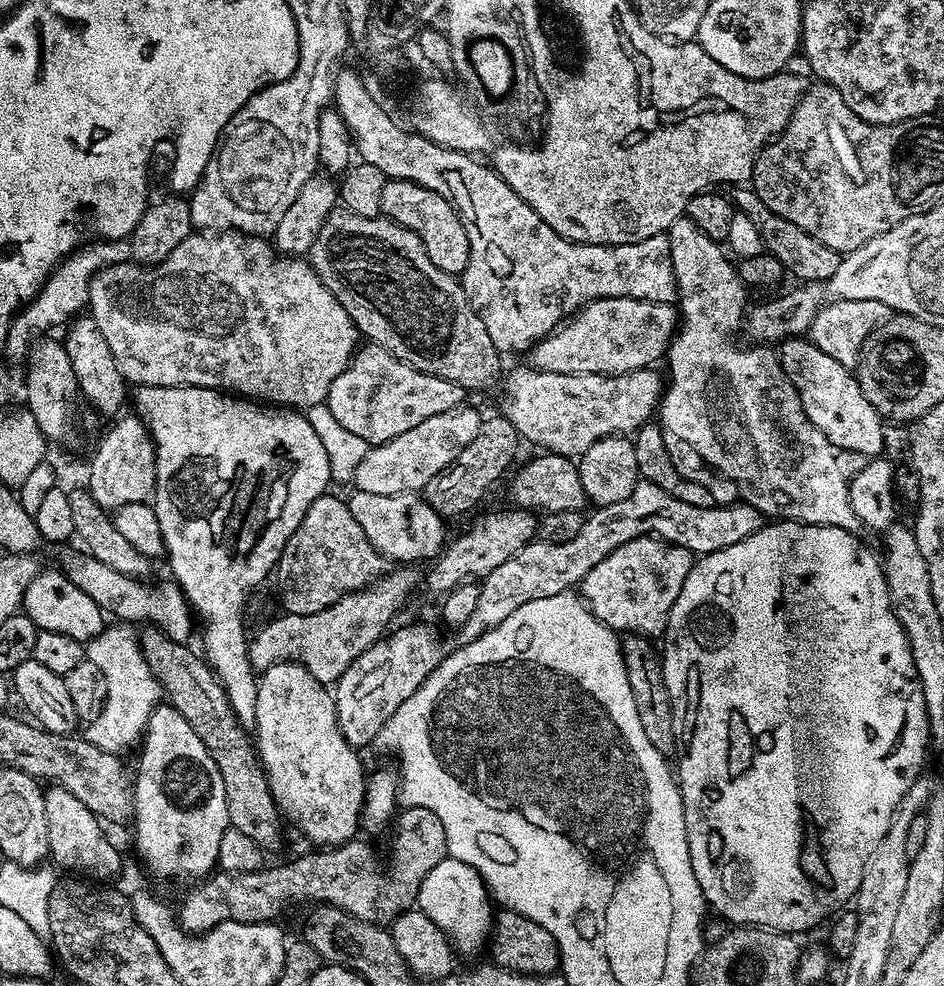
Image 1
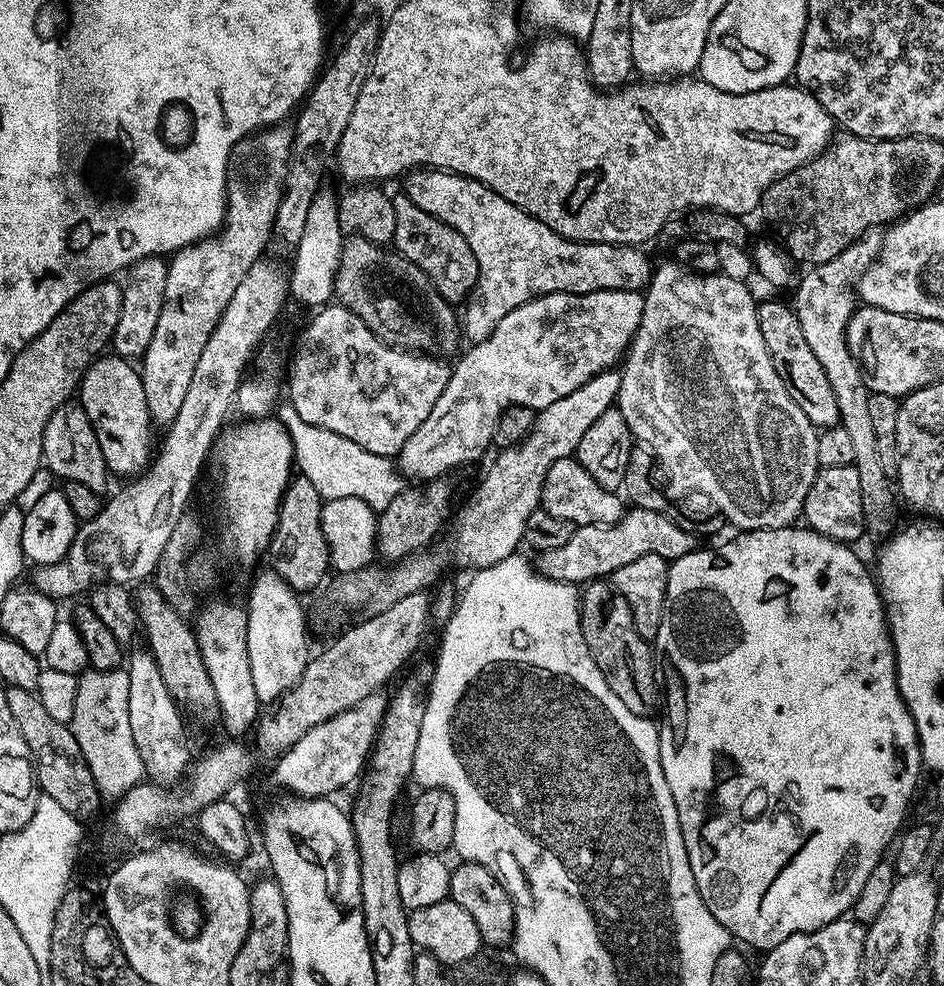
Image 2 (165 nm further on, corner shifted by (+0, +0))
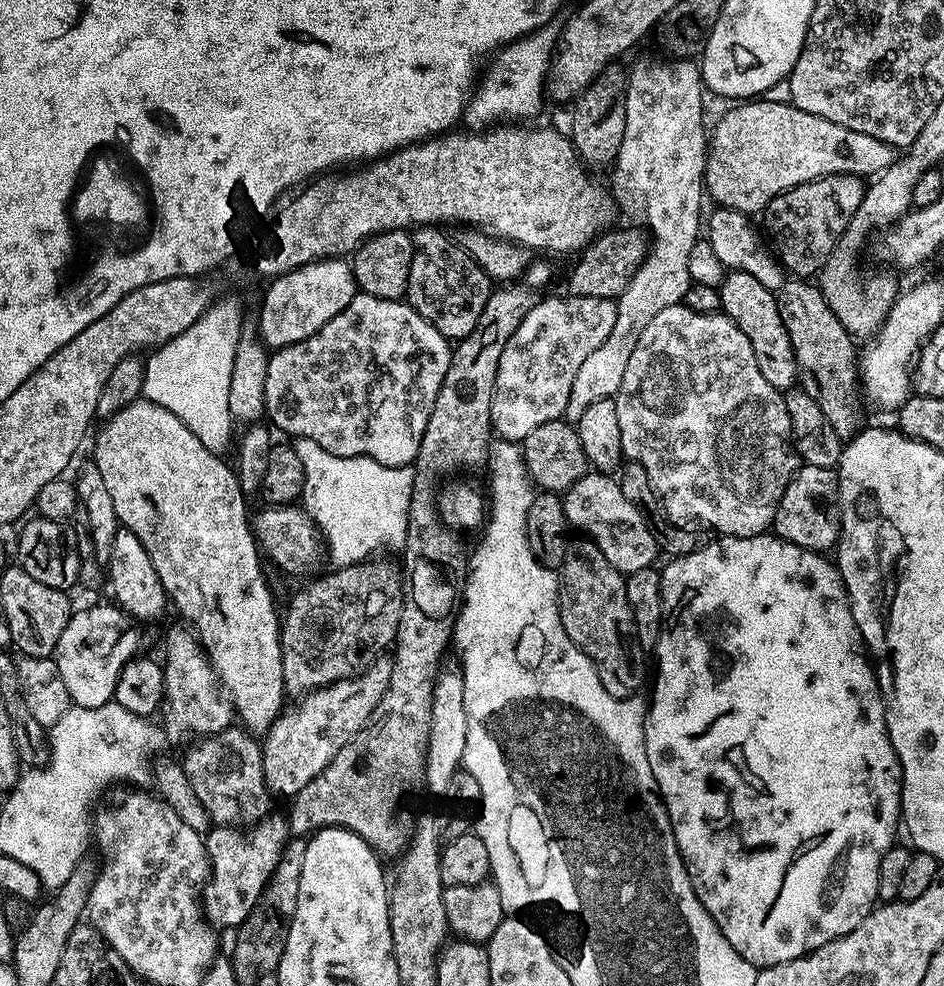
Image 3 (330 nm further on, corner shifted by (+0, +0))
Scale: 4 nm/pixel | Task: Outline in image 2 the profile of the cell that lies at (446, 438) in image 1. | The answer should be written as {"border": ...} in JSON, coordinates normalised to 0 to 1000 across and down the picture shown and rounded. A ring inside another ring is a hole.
{"border":[[[651,292],[641,296],[582,296],[540,314],[540,318],[523,331],[523,339],[505,344],[504,350],[484,369],[478,370],[476,386],[464,408],[460,408],[460,416],[456,416],[451,428],[447,428],[426,452],[422,463],[425,484],[436,489],[452,489],[469,484],[478,475],[502,470],[520,452],[521,446],[523,450],[530,436],[530,423],[540,412],[577,414],[591,408],[591,404],[600,404],[600,400],[608,400],[612,391],[633,378],[656,370],[680,327],[681,309],[682,301],[677,295]]]}

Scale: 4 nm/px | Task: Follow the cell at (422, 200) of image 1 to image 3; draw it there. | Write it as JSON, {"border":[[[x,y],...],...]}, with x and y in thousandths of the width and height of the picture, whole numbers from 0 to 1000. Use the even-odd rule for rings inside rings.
{"border":[[[445,229],[435,236],[438,264],[434,266],[431,307],[459,329],[476,347],[497,341],[523,294],[522,285],[507,264],[488,252],[482,242],[466,236],[462,229]]]}

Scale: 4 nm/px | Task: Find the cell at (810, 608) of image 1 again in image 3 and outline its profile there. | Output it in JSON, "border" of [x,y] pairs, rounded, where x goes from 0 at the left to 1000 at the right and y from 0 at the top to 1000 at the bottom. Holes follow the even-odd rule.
{"border":[[[806,542],[803,544],[763,544],[754,546],[750,553],[738,555],[736,560],[709,567],[708,573],[699,580],[699,605],[703,612],[703,627],[699,634],[699,646],[693,658],[695,664],[695,695],[691,698],[691,714],[685,715],[682,728],[682,752],[684,753],[684,769],[689,769],[689,781],[695,790],[695,801],[703,812],[703,820],[708,823],[710,838],[714,846],[714,854],[720,863],[720,869],[733,892],[735,903],[744,915],[744,919],[752,927],[752,931],[761,939],[761,943],[778,959],[778,963],[790,976],[794,976],[802,984],[824,980],[828,976],[837,976],[846,970],[855,970],[857,966],[875,959],[875,955],[892,951],[900,947],[918,931],[929,916],[931,903],[931,875],[935,867],[944,860],[951,844],[953,827],[953,771],[949,767],[947,757],[939,740],[936,727],[936,707],[932,704],[932,691],[928,688],[928,678],[909,635],[903,626],[903,616],[898,610],[898,599],[890,585],[890,577],[876,563],[859,560],[836,548],[827,548],[821,542]]]}

